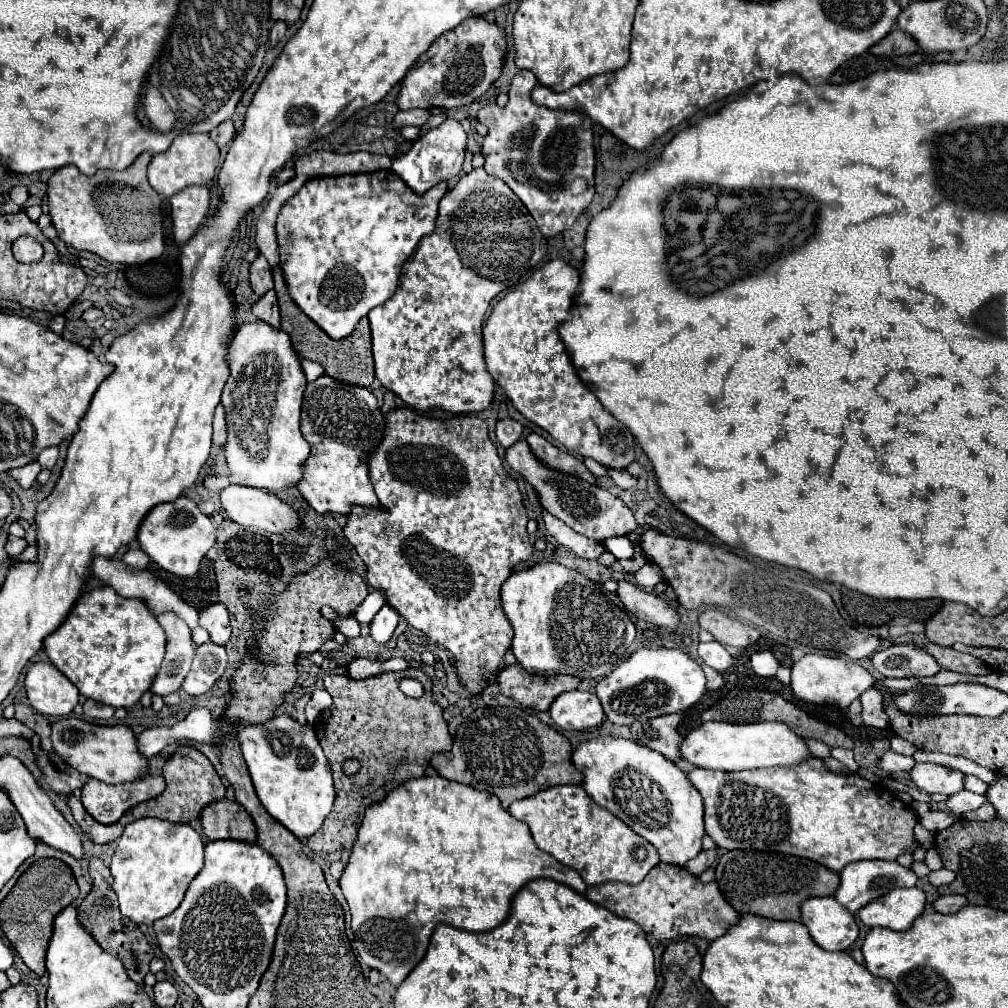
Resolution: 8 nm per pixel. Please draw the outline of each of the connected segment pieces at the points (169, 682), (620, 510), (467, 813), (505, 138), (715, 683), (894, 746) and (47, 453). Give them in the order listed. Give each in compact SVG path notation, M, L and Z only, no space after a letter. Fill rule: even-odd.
M163 612L157 620L167 632L167 654L151 686L151 692L167 696L181 688L185 676L191 670L191 660L197 646L191 640L191 628L177 614Z
M519 440L515 442L511 448L507 448L505 452L505 460L507 464L519 472L539 494L541 498L541 504L545 508L549 508L549 512L553 512L557 518L561 518L567 526L571 526L575 532L595 540L595 542L603 542L607 538L613 538L613 536L627 536L631 532L637 530L637 520L633 516L633 512L627 508L627 504L609 494L607 490L599 488L599 486L593 486L581 478L573 478L569 474L563 474L563 472L553 472L551 468L545 468L529 450L529 446L525 444L525 440Z
M423 776L405 782L381 804L369 808L339 884L351 908L351 928L361 960L369 968L379 970L397 988L423 960L437 924L449 924L469 932L493 930L509 916L513 896L537 878L561 882L579 894L585 894L587 888L579 872L559 864L553 856L537 848L529 826L513 818L497 796L449 782L441 776Z
M519 70L511 82L507 106L499 108L497 104L487 104L477 112L477 120L487 126L487 136L481 146L481 154L485 158L483 168L495 178L501 178L519 196L529 214L535 218L541 234L551 238L571 228L593 200L593 128L589 116L581 116L579 112L549 110L529 102L529 90L533 90L535 84L537 80L531 72ZM553 150L565 154L567 166L555 166L551 162Z
M703 664L703 670L705 670L705 676L707 676L707 690L717 690L717 688L723 686L723 678L721 678L721 674L717 670L713 670L713 668L709 668L705 664Z
M899 736L891 738L891 750L897 754L905 754L905 756L913 756L913 752L915 752L915 748L907 740L901 740Z
M53 446L53 448L45 448L41 454L39 454L39 464L41 464L41 468L53 468L55 466L55 462L57 462L57 456L59 456L59 448L57 446Z

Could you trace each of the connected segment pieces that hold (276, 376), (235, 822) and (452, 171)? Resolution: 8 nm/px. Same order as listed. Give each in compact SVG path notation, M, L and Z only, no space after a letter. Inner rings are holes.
M265 322L241 324L235 334L235 342L229 348L227 364L231 376L223 388L221 404L227 412L227 442L225 442L225 456L229 464L229 476L219 478L223 488L227 484L239 486L253 486L265 488L271 492L281 492L289 486L295 486L303 476L303 464L309 458L309 444L299 432L299 412L303 390L307 386L305 374L301 372L299 356L289 344L289 336L283 330L273 330Z
M229 800L209 804L201 814L203 832L209 840L239 840L239 842L257 842L255 822L249 812Z
M447 118L439 128L433 128L431 132L415 140L409 152L405 152L403 156L395 156L391 170L417 194L425 194L429 188L433 188L439 182L447 182L449 186L453 186L461 174L465 144L467 144L467 134L463 126L457 120Z

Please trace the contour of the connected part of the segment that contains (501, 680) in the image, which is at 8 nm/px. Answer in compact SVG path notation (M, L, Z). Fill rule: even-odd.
M519 664L507 666L497 676L501 694L513 698L521 706L547 712L553 700L567 690L575 690L581 680L573 676L537 676L525 672Z

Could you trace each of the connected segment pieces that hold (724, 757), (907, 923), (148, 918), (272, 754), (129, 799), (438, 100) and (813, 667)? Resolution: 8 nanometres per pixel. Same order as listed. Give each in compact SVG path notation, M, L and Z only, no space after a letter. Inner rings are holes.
M703 722L699 728L689 732L679 744L683 760L697 768L709 770L749 770L767 766L793 766L809 756L809 750L787 724L783 722L755 722L755 724L733 724L733 722Z
M897 888L881 900L861 908L857 914L869 928L883 926L891 930L909 930L915 918L925 910L925 892L919 888Z
M141 818L137 822L131 822L125 826L109 868L115 878L113 890L117 892L121 914L131 918L135 924L153 924L155 920L171 914L181 904L191 880L201 872L203 840L189 824L169 822L169 820L161 820L161 818Z
M281 714L263 724L239 722L235 734L265 810L297 838L307 838L317 832L331 812L335 788L329 762L323 756L313 728L309 724L299 724L289 714Z
M145 776L135 782L109 786L99 780L89 780L81 790L81 802L85 810L101 824L117 822L129 808L157 798L165 790L163 776Z
M469 18L463 20L457 28L443 32L441 38L437 38L429 52L423 54L413 68L409 68L409 72L403 76L401 80L401 90L395 98L395 104L399 110L411 110L411 108L445 108L445 110L453 110L453 108L463 108L463 106L471 106L477 98L481 98L487 88L499 78L501 74L501 66L503 66L503 58L505 58L505 32L493 24L487 22L483 18Z
M805 654L801 660L793 664L791 672L791 688L797 698L813 704L837 704L837 708L847 710L849 704L869 688L869 684L875 684L873 676L859 664L847 662L843 658L831 658L821 654Z

